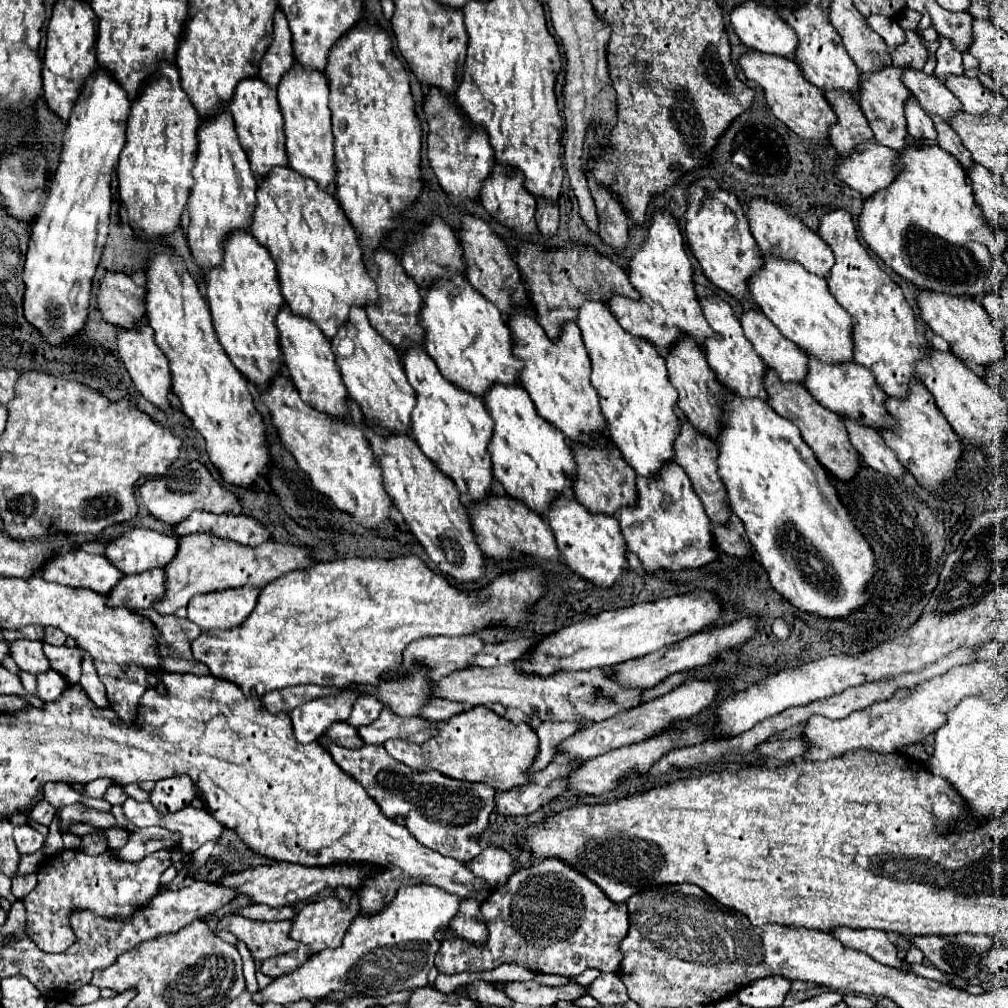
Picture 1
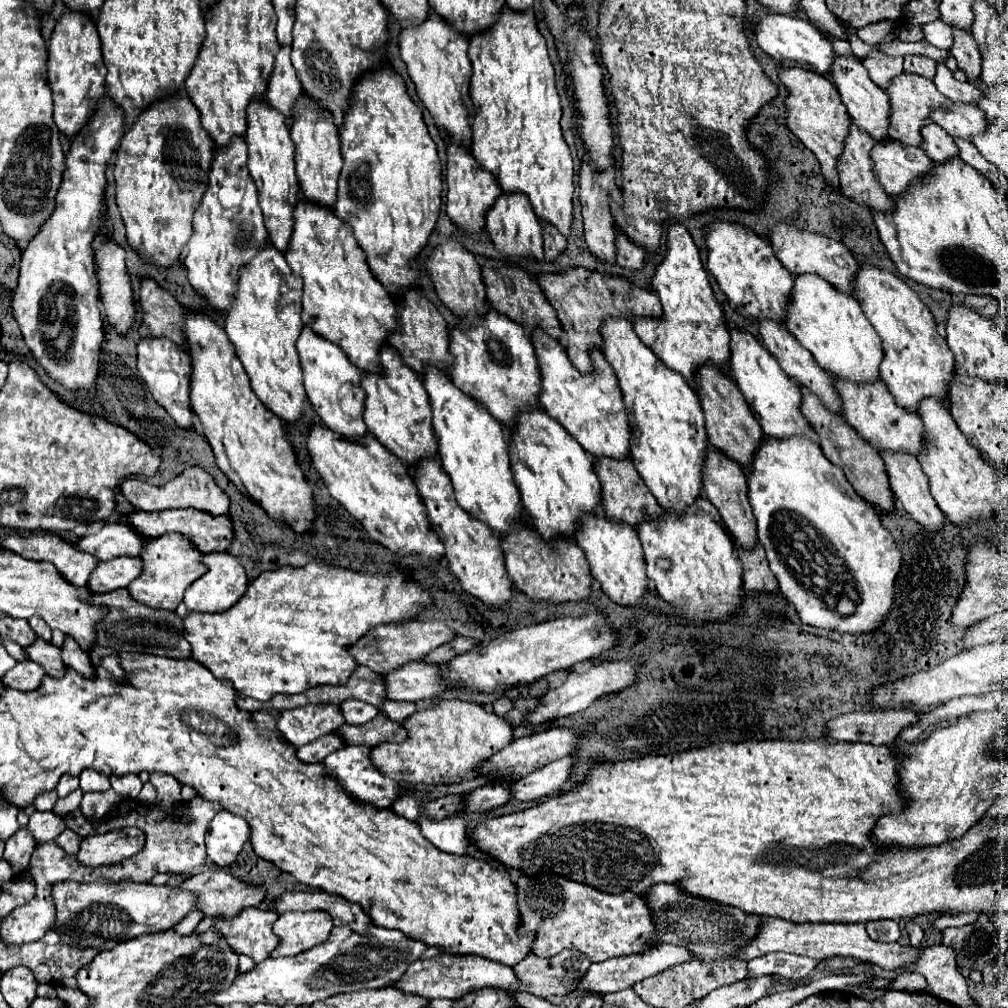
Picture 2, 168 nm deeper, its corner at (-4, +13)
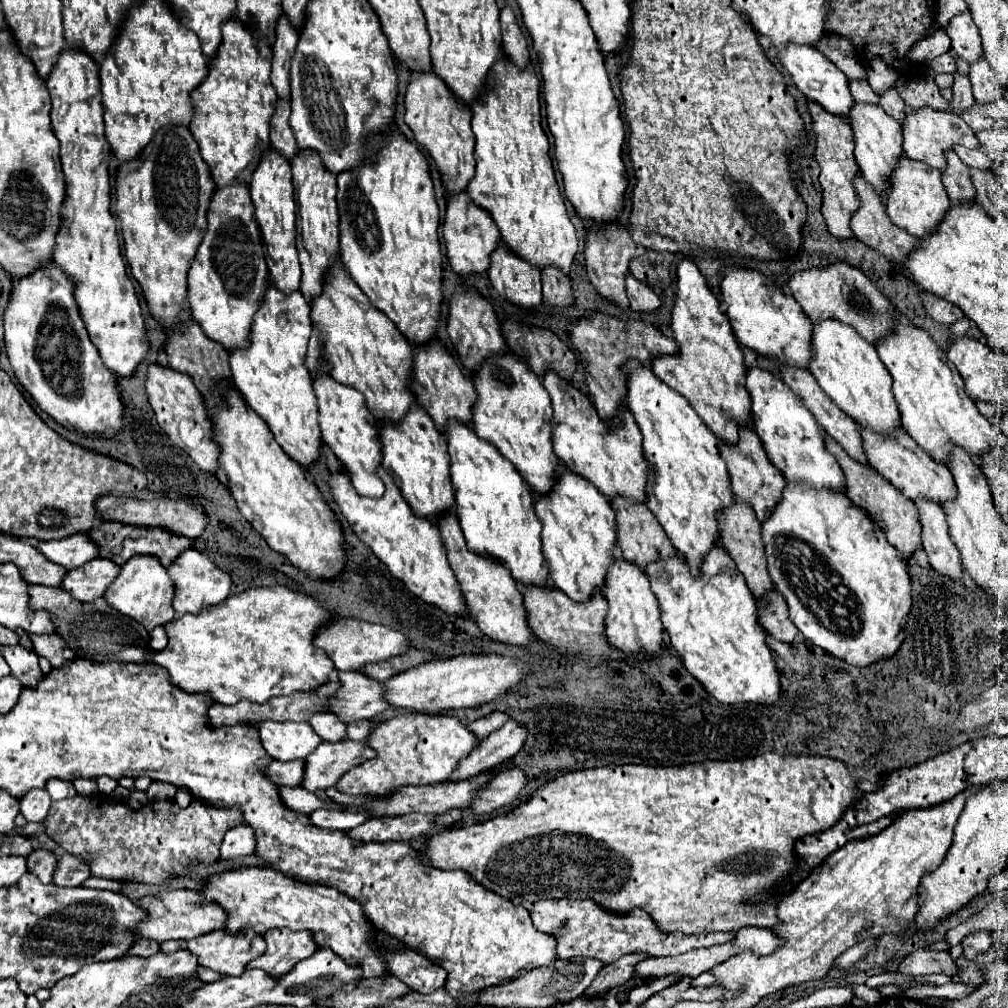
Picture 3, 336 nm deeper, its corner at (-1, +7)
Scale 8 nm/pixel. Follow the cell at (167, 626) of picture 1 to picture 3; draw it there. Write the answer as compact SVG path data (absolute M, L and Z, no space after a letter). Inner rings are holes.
M30 586L30 608L38 610L44 608L52 614L58 636L66 640L66 644L80 656L90 658L98 662L106 660L122 660L122 662L144 662L144 656L152 658L156 650L148 648L150 632L140 624L134 622L134 618L126 618L124 614L118 614L118 610L110 608L106 598L98 598L92 602L80 602L66 594L64 590L50 588L50 586Z

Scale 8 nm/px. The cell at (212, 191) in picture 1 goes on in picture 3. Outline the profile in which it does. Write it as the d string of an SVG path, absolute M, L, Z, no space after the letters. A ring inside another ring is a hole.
M224 186L222 190L216 190L206 214L208 228L204 232L204 238L188 270L188 302L192 308L192 318L202 326L206 336L220 342L228 350L234 346L246 346L252 314L258 310L258 304L268 286L264 244L262 244L256 218L252 214L254 214L254 206L250 200L248 186Z

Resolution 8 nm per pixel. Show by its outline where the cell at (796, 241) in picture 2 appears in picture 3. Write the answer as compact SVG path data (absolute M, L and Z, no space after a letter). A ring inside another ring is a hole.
M838 260L836 264L820 266L818 270L800 270L790 276L790 292L804 308L808 318L822 320L822 318L836 318L854 326L868 342L876 342L880 336L890 332L892 316L886 314L892 304L890 300L872 284L862 270L854 266L846 266L846 262Z

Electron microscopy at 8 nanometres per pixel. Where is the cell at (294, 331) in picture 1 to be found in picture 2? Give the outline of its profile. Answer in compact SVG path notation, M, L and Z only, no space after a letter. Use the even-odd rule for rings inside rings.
M303 328L299 340L297 340L297 352L301 358L301 366L303 366L303 376L305 376L305 390L309 396L309 402L313 406L313 410L317 412L317 416L321 418L321 422L331 428L333 432L341 434L341 438L345 440L361 440L365 436L367 426L363 422L363 418L353 418L349 414L345 414L339 406L339 398L337 392L339 388L349 382L349 384L359 384L361 382L361 372L357 372L357 368L353 368L353 364L349 364L345 352L341 352L341 348L327 344L325 338L317 336L313 330Z

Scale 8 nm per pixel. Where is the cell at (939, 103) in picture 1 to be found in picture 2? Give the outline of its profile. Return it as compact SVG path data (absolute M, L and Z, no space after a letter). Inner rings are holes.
M953 104L949 112L933 112L933 120L953 138L971 140L987 128L987 116L979 106Z

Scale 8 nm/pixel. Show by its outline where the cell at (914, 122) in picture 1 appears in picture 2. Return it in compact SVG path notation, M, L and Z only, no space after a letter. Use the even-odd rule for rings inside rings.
M927 124L925 126L925 140L923 140L923 150L925 154L935 160L937 164L943 164L951 158L959 158L959 148L955 140L937 124Z

